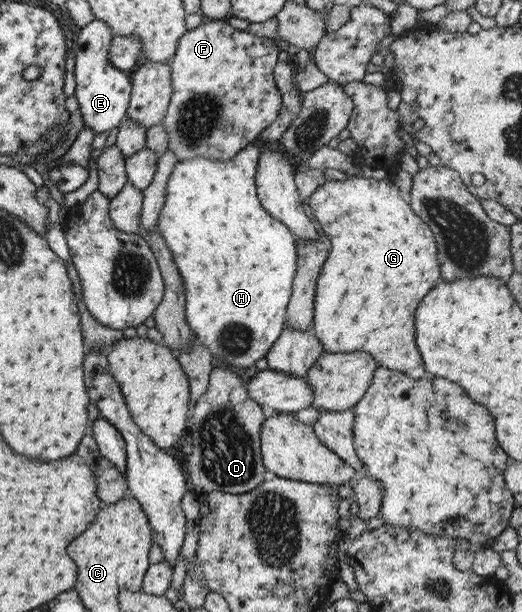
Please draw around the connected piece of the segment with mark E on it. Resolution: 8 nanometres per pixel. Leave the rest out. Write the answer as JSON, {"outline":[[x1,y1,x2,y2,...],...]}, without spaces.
{"outline":[[93,19,89,24,82,26,73,44,75,55,75,86,74,95,77,100,77,108,83,120,83,126,91,128,93,134,109,132,119,126,121,118,126,115,129,104,131,84,129,73,112,68,109,64,109,41,113,34,105,26,105,22]]}

